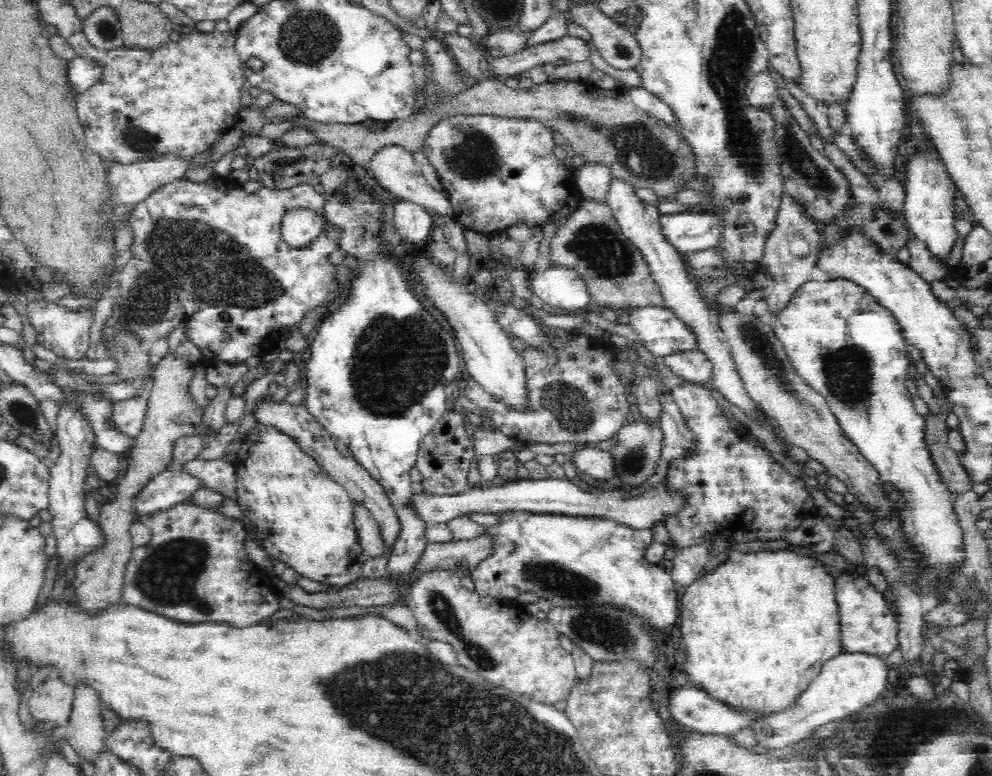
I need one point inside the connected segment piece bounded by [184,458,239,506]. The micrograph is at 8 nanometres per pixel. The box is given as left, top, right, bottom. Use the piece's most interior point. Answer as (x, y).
(219, 475)

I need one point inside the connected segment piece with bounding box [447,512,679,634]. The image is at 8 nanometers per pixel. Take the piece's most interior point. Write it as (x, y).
(574, 562)

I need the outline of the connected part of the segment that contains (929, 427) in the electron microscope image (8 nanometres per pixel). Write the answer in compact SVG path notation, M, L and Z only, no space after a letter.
M942 385L938 388L937 402L940 412L929 411L925 415L925 441L930 449L933 461L945 480L946 486L955 494L964 492L973 485L971 475L961 463L958 453L950 446L948 435L951 429L947 426L948 414L953 413L954 405L949 394L953 385Z

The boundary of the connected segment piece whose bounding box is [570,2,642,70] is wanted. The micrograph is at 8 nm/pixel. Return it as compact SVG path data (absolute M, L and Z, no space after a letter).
M573 2L570 9L577 24L590 32L598 54L610 66L616 70L630 70L640 64L640 44L626 26L605 15L595 4Z

